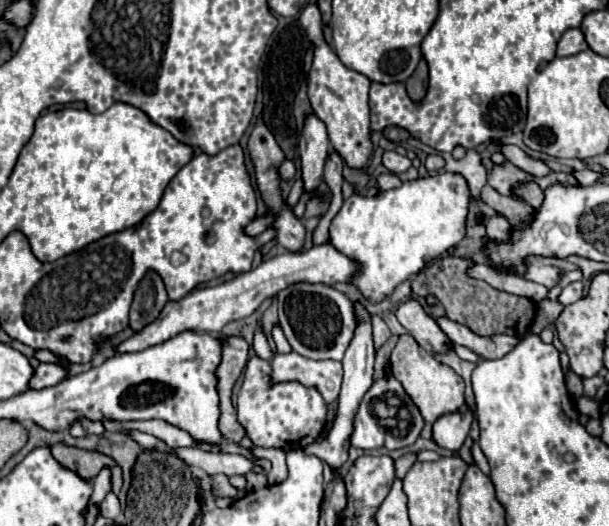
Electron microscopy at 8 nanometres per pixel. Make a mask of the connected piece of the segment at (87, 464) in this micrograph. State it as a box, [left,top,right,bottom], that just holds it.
[51,444,111,480]

